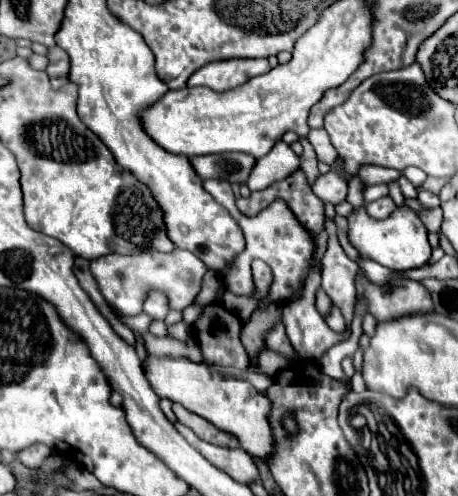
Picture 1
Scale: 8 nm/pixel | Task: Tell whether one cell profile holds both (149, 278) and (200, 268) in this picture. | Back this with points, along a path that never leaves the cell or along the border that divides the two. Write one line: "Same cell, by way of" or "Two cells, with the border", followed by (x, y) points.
Same cell, by way of (174, 268)

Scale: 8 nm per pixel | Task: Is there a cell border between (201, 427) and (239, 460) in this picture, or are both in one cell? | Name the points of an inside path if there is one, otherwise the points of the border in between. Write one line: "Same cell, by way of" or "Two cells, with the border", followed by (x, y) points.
Two cells, with the border (177, 421), (190, 428), (205, 442), (210, 442), (215, 446), (222, 446), (223, 448), (233, 449), (239, 447)

